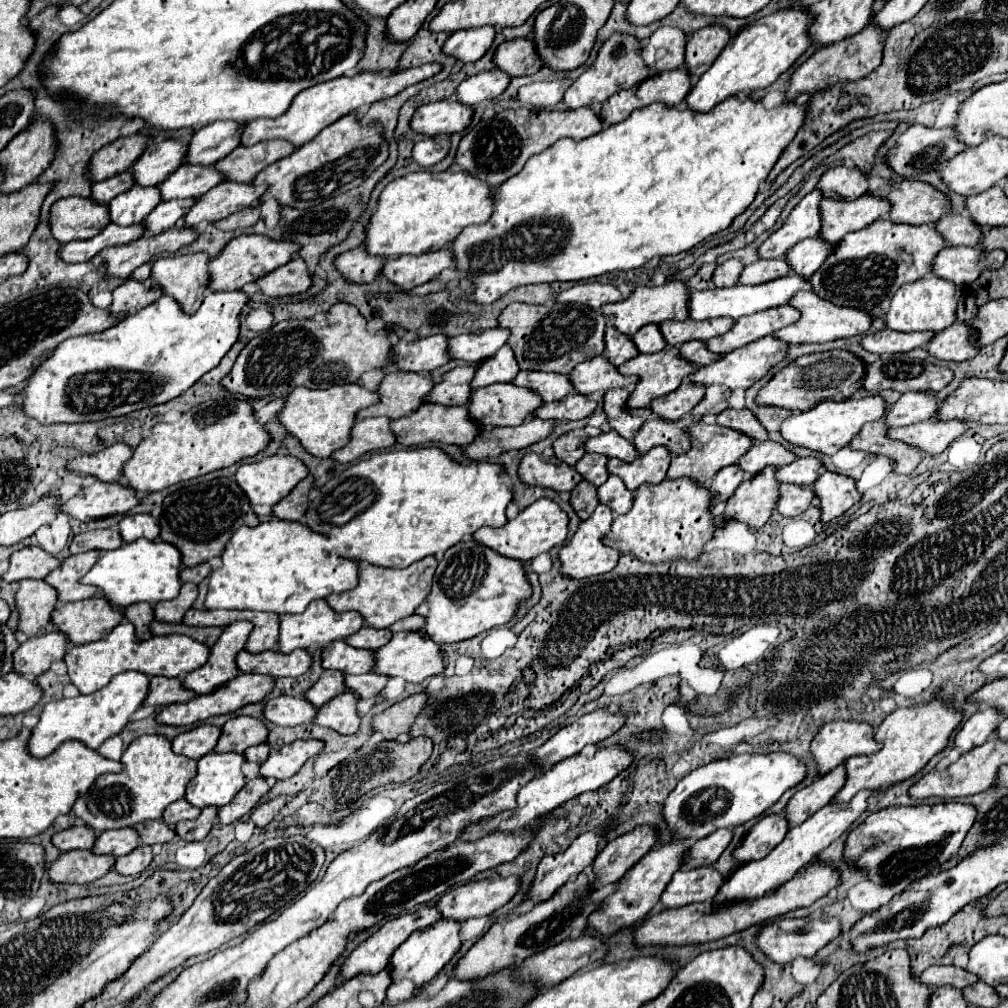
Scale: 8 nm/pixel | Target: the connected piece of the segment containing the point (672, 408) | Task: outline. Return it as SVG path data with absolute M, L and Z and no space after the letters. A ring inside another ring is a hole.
M684 380L684 384L676 392L652 400L648 408L658 418L674 422L674 420L680 420L684 414L688 414L704 398L704 390L706 388L692 388L688 380Z

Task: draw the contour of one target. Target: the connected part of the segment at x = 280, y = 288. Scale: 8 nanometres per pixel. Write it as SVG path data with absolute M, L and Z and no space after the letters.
M296 256L286 266L280 266L278 270L260 278L258 286L266 296L272 298L296 296L304 294L312 286L312 274L308 272L306 262L300 256Z

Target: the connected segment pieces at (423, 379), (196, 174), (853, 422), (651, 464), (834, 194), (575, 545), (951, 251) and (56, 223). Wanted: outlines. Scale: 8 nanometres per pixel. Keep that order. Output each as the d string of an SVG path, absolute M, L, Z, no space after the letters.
M386 372L376 394L378 404L368 406L356 414L356 420L364 420L368 416L388 416L390 420L410 416L422 404L422 398L432 390L434 382L428 374L414 372Z
M180 166L158 188L162 200L172 200L202 196L220 182L224 182L224 174L218 172L214 166Z
M868 396L862 400L844 400L844 402L834 402L834 400L824 400L816 408L808 412L794 412L790 418L786 418L780 426L780 434L786 442L794 446L802 446L814 452L822 454L834 454L840 448L848 446L848 442L860 432L860 426L866 422L880 420L884 416L884 400L880 396Z
M652 448L644 456L636 458L630 464L624 464L616 458L608 460L608 474L622 478L624 486L634 492L640 484L658 484L666 478L666 470L670 464L670 452L666 448Z
M836 166L822 174L816 190L820 190L824 198L856 200L868 192L868 178L858 168Z
M602 504L596 506L596 510L592 512L592 516L580 524L580 528L576 530L576 534L572 536L572 540L568 544L564 544L558 552L558 560L560 560L560 574L572 580L582 580L588 576L596 576L596 574L606 574L610 572L616 562L618 562L618 552L614 548L608 548L602 544L604 532L608 532L610 524L614 520L614 514L610 508L604 508Z
M950 246L950 248L942 248L934 256L932 274L964 288L980 276L980 268L984 268L984 264L988 264L988 268L1000 268L1004 260L1006 256L1000 250L980 252L978 248Z
M62 198L50 210L50 230L60 244L92 238L108 224L108 204L92 198Z

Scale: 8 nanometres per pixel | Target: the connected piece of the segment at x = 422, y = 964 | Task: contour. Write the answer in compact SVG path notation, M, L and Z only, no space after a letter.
M438 920L432 926L420 928L416 930L410 940L406 940L392 956L390 960L390 968L392 968L392 980L402 980L408 978L412 980L418 988L424 986L426 982L430 982L452 958L454 954L460 950L462 940L460 940L460 922L456 920Z

